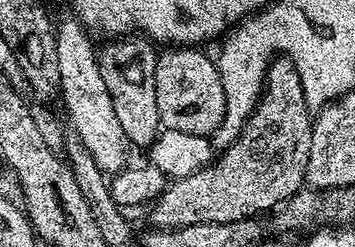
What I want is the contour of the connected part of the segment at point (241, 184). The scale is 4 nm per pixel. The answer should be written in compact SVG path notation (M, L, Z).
M278 55L269 65L265 75L265 88L239 138L235 138L235 142L231 142L231 146L224 149L212 164L195 174L173 180L148 209L149 220L153 223L150 225L159 229L186 228L196 224L234 224L240 220L260 217L260 212L269 212L272 208L280 209L286 200L306 187L305 175L307 158L311 158L312 129L313 116L305 101L305 87L299 70L295 70L287 56Z

